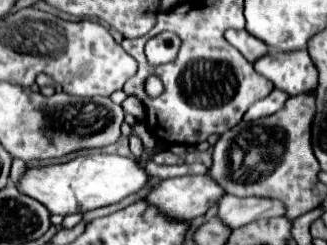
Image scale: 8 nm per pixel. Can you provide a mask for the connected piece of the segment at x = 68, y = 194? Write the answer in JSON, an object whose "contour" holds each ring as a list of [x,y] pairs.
{"contour":[[[87,154],[77,156],[67,164],[51,164],[39,168],[27,168],[25,174],[19,178],[17,190],[39,200],[51,214],[75,214],[75,212],[89,212],[101,206],[115,204],[125,196],[141,190],[147,184],[149,176],[135,158],[123,156],[109,156],[109,154]]]}

